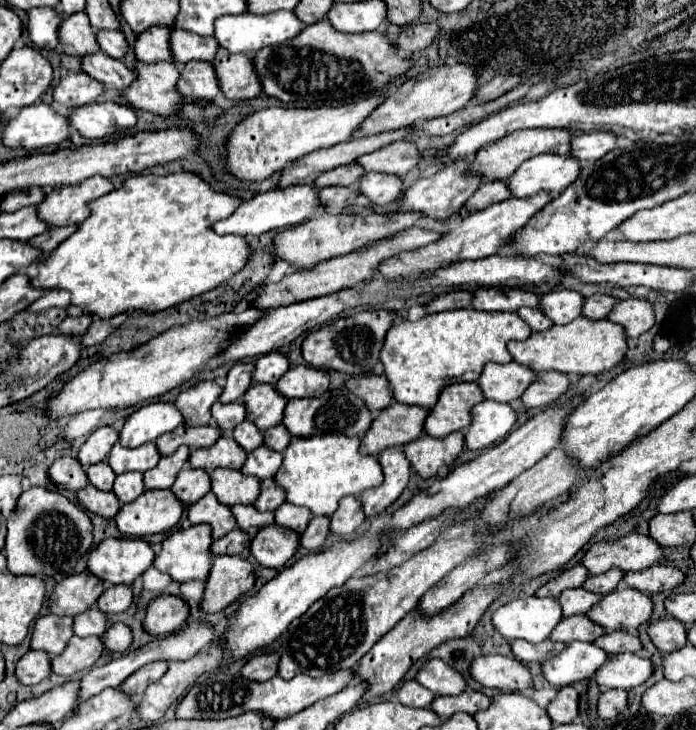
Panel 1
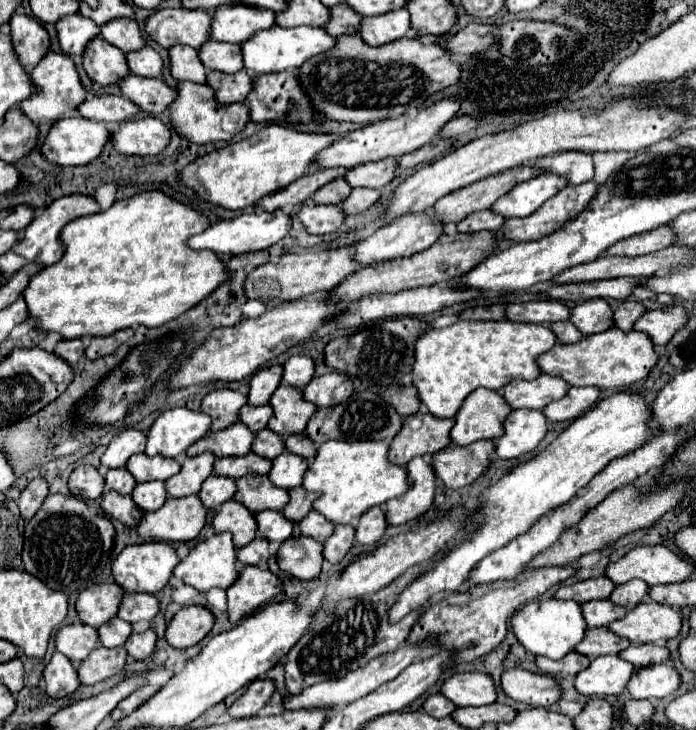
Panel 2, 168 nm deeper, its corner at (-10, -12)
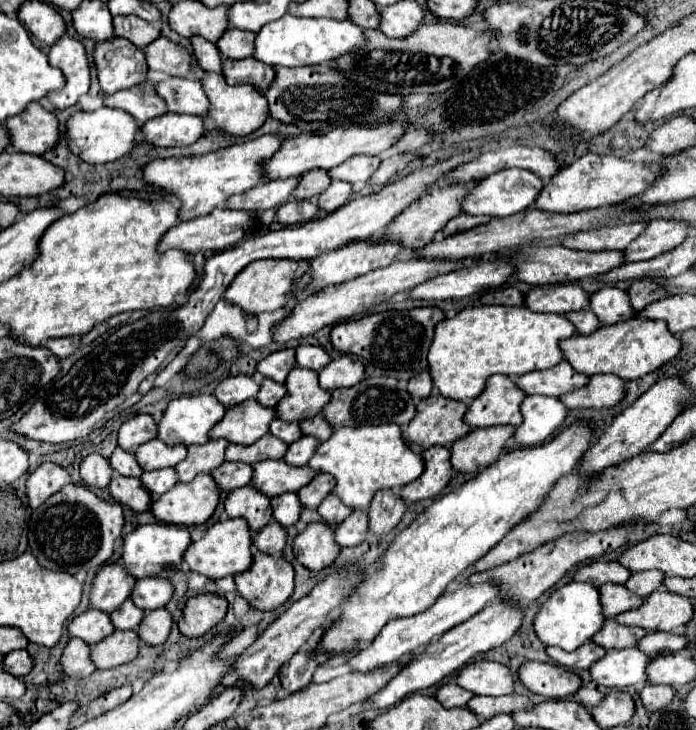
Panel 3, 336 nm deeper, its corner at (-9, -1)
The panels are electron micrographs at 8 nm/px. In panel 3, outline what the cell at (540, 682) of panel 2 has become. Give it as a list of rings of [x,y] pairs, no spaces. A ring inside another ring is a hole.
[[[526,661],[518,669],[518,679],[528,691],[550,699],[574,695],[580,687],[580,677],[576,673],[552,663]]]

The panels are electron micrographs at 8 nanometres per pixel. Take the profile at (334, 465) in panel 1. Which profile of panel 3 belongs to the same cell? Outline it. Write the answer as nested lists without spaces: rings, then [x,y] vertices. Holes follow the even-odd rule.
[[[398,425],[334,429],[332,437],[318,445],[308,467],[320,473],[330,473],[336,479],[332,495],[336,495],[346,507],[364,511],[368,509],[376,491],[404,487],[418,479],[424,469],[422,457],[402,441]]]

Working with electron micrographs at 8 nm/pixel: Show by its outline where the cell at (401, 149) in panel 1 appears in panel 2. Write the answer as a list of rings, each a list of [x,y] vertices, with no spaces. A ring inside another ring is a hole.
[[[387,158],[387,160],[379,160],[379,162],[359,164],[351,170],[347,170],[347,176],[343,176],[343,178],[347,180],[347,184],[351,188],[377,188],[379,190],[395,178],[395,170],[397,170],[397,160]]]

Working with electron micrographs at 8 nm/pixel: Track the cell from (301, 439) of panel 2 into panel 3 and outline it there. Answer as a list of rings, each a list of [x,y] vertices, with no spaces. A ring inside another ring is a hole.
[[[322,415],[312,417],[312,419],[306,419],[306,421],[300,421],[300,429],[302,429],[304,435],[316,437],[320,443],[326,441],[326,437],[330,437],[330,433],[332,433],[332,427],[324,421]]]

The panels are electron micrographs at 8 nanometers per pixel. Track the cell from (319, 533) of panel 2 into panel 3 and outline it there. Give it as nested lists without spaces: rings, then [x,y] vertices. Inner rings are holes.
[[[330,495],[318,505],[316,511],[330,527],[336,527],[340,521],[344,521],[352,513],[352,509],[346,509],[346,505],[338,501],[338,497],[330,497]]]

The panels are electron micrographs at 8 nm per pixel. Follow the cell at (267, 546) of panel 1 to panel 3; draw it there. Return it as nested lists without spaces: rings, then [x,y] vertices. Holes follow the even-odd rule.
[[[310,523],[294,539],[292,551],[296,561],[312,571],[328,567],[338,555],[338,547],[334,545],[334,533],[326,523]]]

